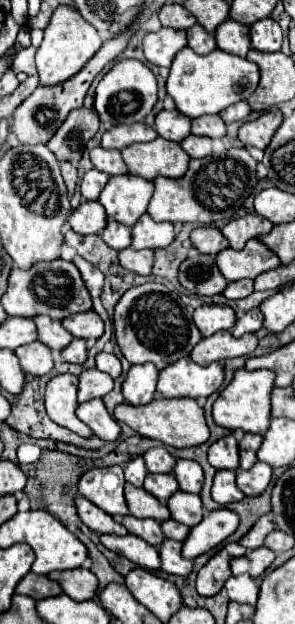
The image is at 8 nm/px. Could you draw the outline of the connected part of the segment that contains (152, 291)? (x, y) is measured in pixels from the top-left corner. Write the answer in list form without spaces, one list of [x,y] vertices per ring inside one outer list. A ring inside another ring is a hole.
[[[148,282],[132,286],[118,300],[114,308],[114,338],[130,364],[152,362],[162,370],[182,356],[188,356],[192,346],[202,340],[202,334],[192,322],[192,308],[186,306],[178,294],[170,292],[164,284]]]

